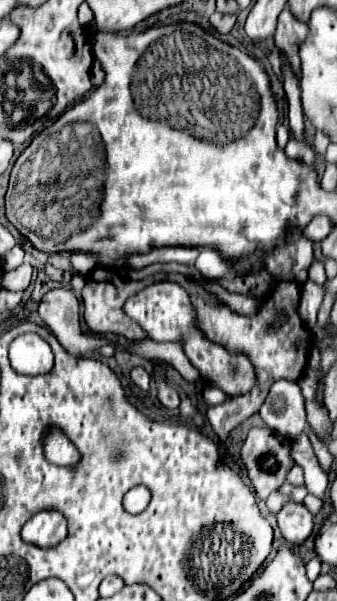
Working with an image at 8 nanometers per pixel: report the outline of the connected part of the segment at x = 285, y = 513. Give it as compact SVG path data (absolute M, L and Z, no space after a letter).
M288 502L276 514L276 518L278 518L278 528L282 536L286 538L286 542L294 546L302 544L314 530L314 516L310 514L310 510L304 504Z

